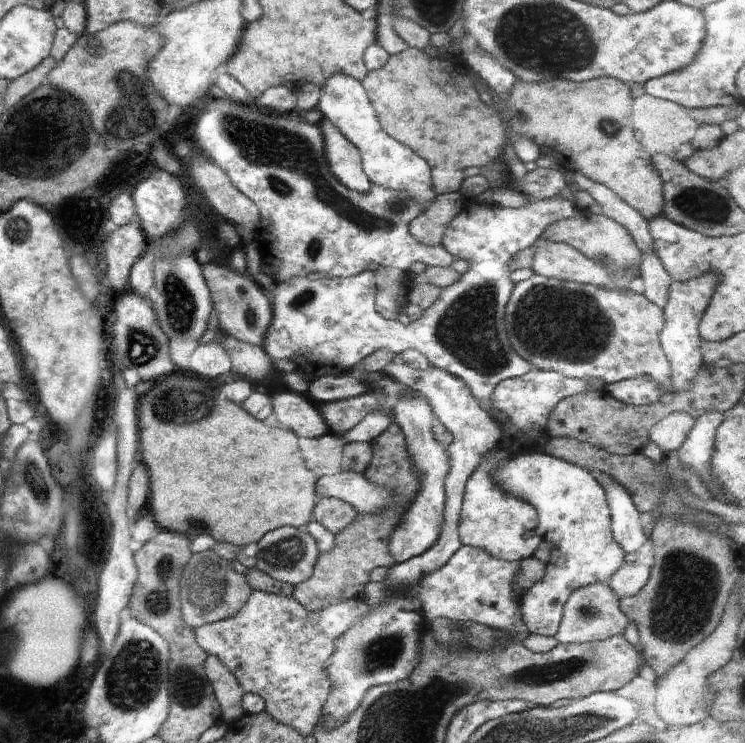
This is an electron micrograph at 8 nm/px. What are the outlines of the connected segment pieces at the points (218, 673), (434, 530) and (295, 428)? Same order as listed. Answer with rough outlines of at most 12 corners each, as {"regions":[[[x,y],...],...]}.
{"regions":[[[216,656],[203,668],[221,709],[221,721],[246,713],[236,678]],[[420,395],[391,403],[421,476],[392,534],[395,565],[436,545],[445,524],[448,451]],[[278,390],[278,422],[300,438],[331,432],[306,395]]]}

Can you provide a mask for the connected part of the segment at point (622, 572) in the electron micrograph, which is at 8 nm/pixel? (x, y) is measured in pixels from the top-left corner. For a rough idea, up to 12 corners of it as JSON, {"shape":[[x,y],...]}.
{"shape":[[624,562],[603,584],[632,597],[648,583],[651,568]]}

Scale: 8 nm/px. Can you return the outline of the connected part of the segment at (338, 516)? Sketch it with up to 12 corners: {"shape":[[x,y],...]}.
{"shape":[[323,497],[313,520],[336,536],[357,518],[350,504]]}

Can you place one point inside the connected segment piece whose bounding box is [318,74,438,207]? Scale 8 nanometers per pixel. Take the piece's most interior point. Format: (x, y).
(387, 163)

